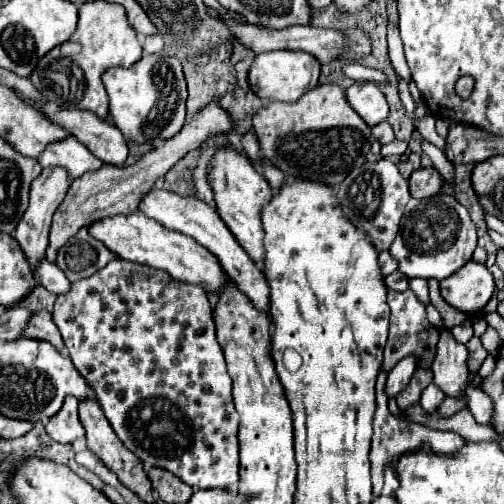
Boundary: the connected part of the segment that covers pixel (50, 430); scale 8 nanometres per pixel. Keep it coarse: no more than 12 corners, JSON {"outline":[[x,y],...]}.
{"outline":[[67,396],[61,410],[45,424],[55,442],[85,436],[77,416],[79,400]]}

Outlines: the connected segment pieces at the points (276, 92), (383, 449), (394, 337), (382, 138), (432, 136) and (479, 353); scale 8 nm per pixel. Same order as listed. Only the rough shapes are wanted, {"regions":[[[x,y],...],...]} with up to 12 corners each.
{"regions":[[[301,50],[263,52],[249,74],[261,98],[295,102],[321,64]],[[376,380],[371,440],[373,496],[399,454],[429,446],[453,454],[463,446],[455,432],[409,424],[389,412],[385,383]],[[389,290],[391,328],[383,370],[415,354],[435,358],[437,328],[413,290]],[[389,122],[371,128],[371,138],[381,144],[395,140]],[[433,116],[415,122],[427,142],[445,152],[445,140],[435,132]],[[473,336],[467,342],[469,372],[477,372],[487,358],[481,340]]]}

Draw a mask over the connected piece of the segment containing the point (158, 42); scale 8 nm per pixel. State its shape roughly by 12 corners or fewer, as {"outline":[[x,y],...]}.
{"outline":[[159,34],[145,38],[145,54],[163,50],[163,38]]}

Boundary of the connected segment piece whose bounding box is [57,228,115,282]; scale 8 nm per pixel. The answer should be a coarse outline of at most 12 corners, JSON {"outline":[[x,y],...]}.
{"outline":[[83,228],[59,250],[71,282],[95,274],[115,254]]}

